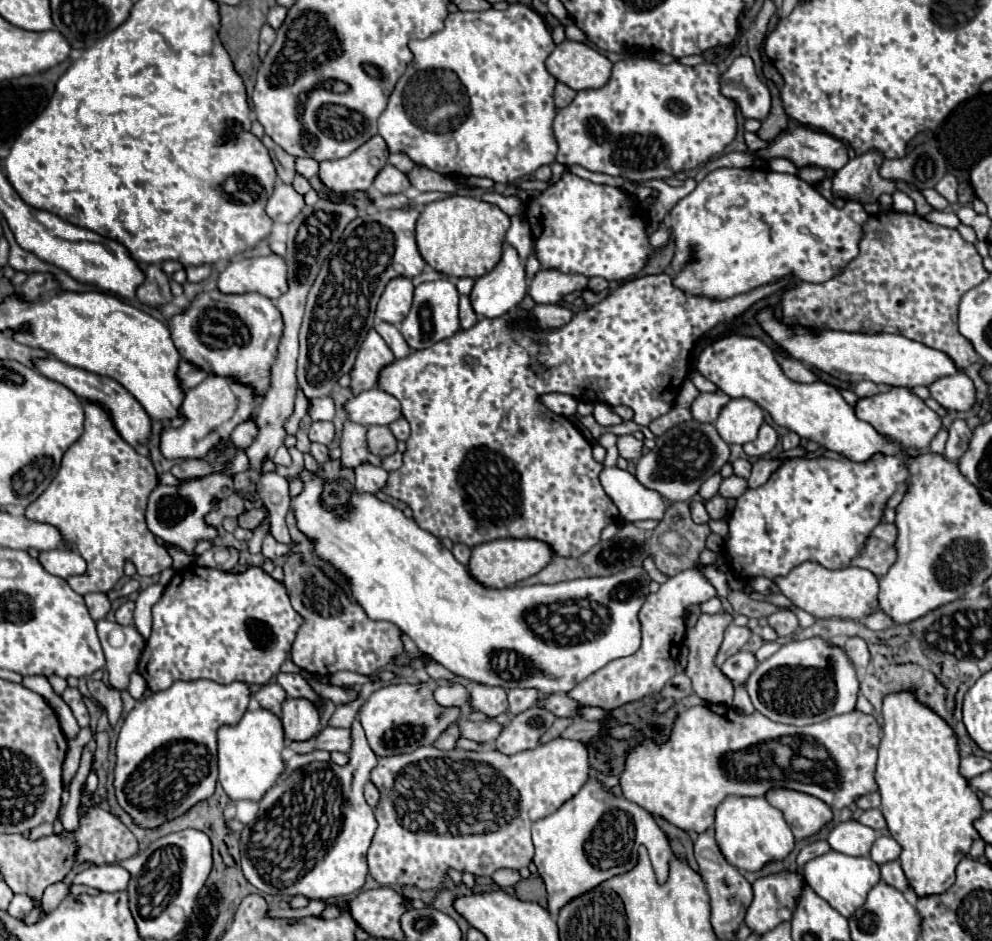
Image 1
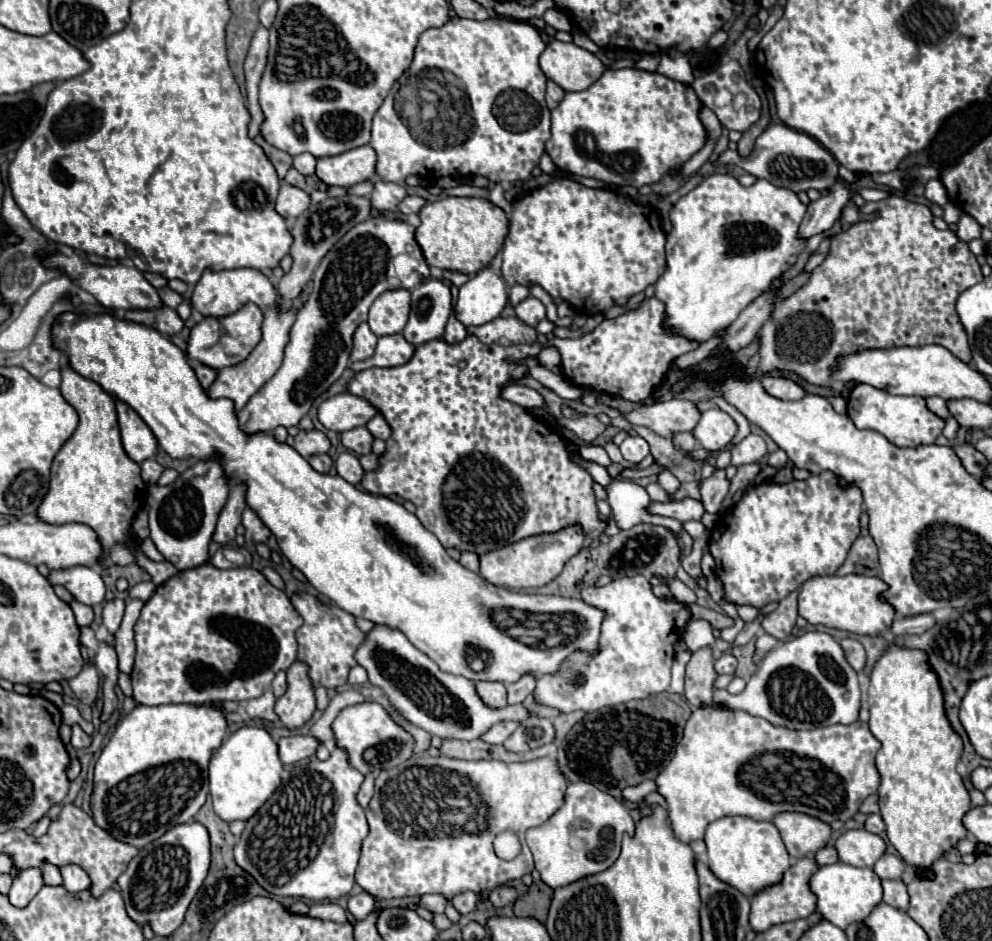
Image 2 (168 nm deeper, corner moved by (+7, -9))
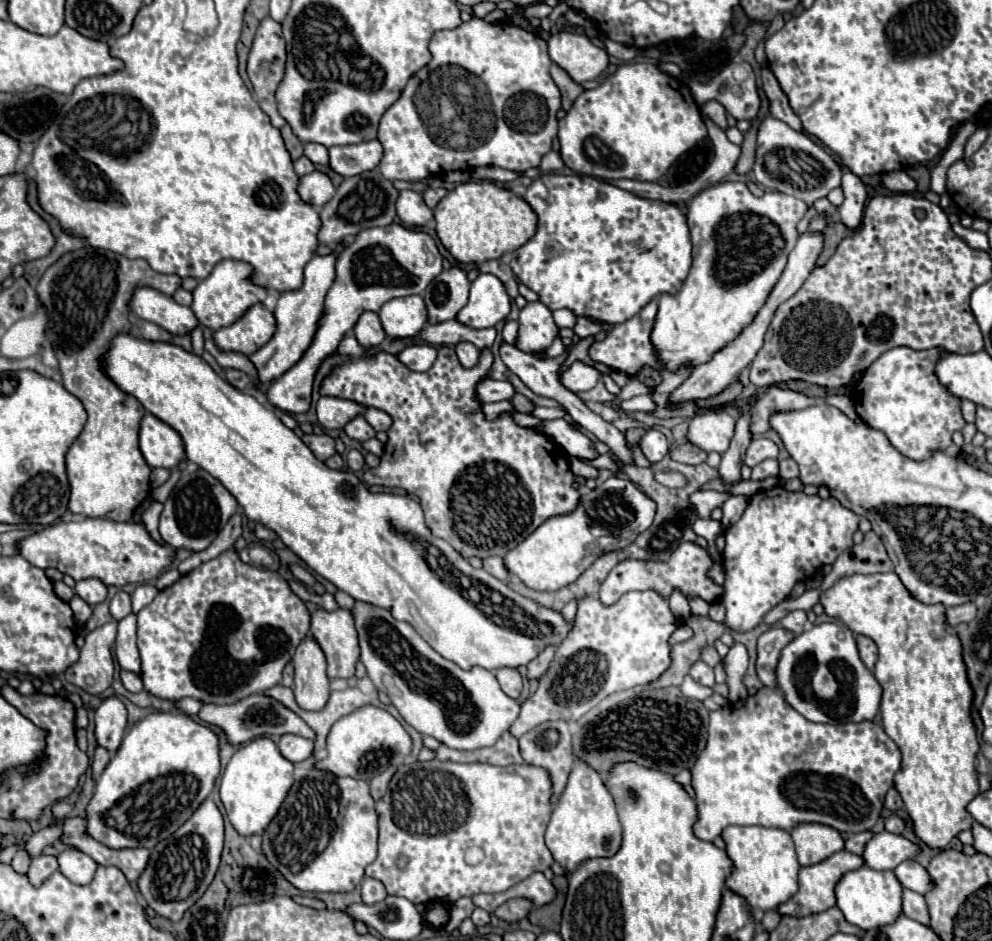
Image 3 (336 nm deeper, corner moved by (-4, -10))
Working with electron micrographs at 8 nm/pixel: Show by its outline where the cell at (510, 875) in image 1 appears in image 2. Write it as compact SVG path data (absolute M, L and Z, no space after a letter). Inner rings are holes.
M494 888L490 892L490 902L496 908L504 908L506 904L512 904L518 898L518 892L514 888Z

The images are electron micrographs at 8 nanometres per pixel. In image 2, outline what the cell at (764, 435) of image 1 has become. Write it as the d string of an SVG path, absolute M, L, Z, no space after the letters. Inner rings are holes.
M748 434L740 444L732 448L730 454L732 454L732 464L742 466L752 462L762 462L768 452L766 452L766 442L760 436Z

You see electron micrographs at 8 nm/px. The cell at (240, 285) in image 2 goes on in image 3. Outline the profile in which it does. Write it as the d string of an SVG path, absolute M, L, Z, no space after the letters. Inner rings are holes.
M221 261L211 271L211 275L195 287L191 311L195 313L195 317L203 327L221 329L221 327L233 325L249 311L249 307L253 307L255 303L263 303L265 297L267 297L267 289L253 283L253 267L249 263Z

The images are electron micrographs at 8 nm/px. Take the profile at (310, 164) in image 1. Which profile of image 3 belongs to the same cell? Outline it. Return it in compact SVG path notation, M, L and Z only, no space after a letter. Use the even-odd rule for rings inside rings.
M307 143L305 145L305 157L315 163L315 165L327 165L329 157L327 157L327 149L321 147L319 143Z

